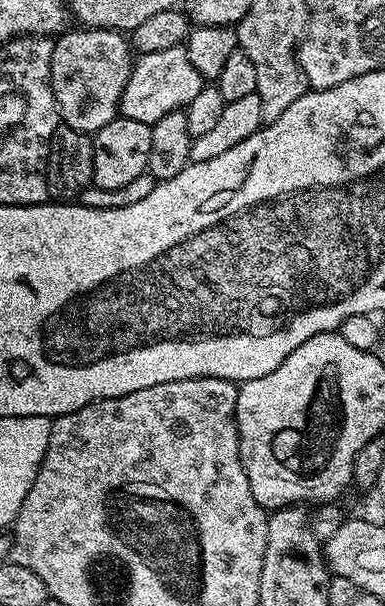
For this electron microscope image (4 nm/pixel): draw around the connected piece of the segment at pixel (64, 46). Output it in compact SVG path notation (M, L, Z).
M74 27L53 40L51 86L60 123L71 130L98 132L107 122L117 119L123 86L133 69L135 53L130 41L111 28Z

